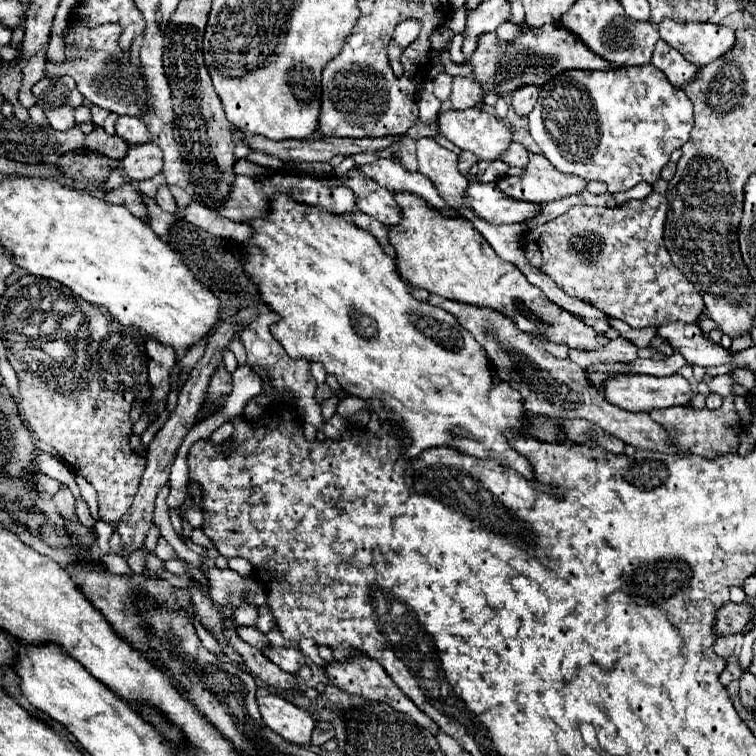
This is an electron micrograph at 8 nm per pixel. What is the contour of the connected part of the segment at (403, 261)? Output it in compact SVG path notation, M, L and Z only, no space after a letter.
M407 192L395 194L395 200L401 206L403 220L397 226L389 226L389 238L397 252L397 270L407 284L447 300L493 308L509 316L519 330L541 334L569 348L603 348L603 344L609 342L607 334L597 332L579 316L553 304L541 288L527 282L525 274L521 274L515 264L501 260L469 220L461 216L447 218L419 196Z

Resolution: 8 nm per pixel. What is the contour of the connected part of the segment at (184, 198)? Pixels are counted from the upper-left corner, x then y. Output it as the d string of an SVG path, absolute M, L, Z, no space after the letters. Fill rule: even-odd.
M169 186L169 190L171 190L171 194L173 194L173 198L175 198L175 202L177 202L177 206L179 208L185 208L193 198L183 190L183 188L179 188L179 186Z

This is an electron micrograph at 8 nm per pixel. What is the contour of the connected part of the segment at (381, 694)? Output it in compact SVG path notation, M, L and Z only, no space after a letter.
M353 652L353 660L345 660L345 664L337 664L335 660L325 664L323 666L329 682L349 694L355 694L355 696L361 696L363 700L375 700L375 702L385 702L393 708L397 708L399 712L405 712L409 714L417 724L421 724L423 728L427 728L431 734L437 734L437 724L433 720L429 720L429 716L425 716L425 712L421 712L411 700L409 696L405 696L395 684L393 680L389 680L389 674L385 670L381 670L381 664L377 664L377 660L369 660L369 656L357 656L357 652Z

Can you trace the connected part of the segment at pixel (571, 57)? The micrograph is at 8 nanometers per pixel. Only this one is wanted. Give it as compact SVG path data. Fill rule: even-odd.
M545 24L537 30L523 32L515 42L507 46L499 46L497 34L487 32L485 36L479 36L479 46L471 58L475 76L471 78L453 78L453 92L451 92L451 108L453 110L467 110L473 108L477 102L481 102L481 96L489 90L495 90L495 76L493 72L499 72L499 94L507 94L517 90L523 84L545 84L551 76L579 68L579 70L615 70L615 64L605 64L601 56L593 56L577 36L573 36L569 30L565 30L561 24Z

